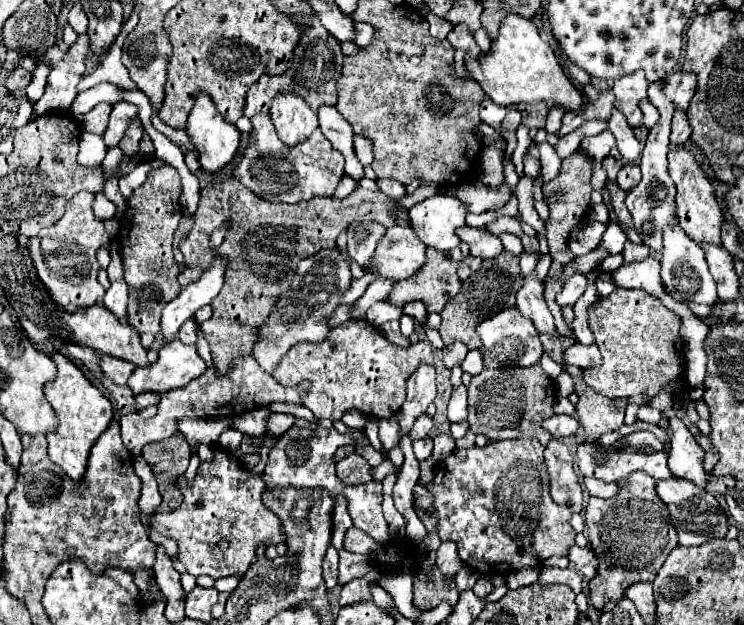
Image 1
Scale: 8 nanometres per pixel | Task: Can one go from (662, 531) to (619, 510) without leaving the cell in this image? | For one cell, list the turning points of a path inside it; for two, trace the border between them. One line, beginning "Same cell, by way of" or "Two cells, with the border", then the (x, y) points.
Same cell, by way of (641, 527)

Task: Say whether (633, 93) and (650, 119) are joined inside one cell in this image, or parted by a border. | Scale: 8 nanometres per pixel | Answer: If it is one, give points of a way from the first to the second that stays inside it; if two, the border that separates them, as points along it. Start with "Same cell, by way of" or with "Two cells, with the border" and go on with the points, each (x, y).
Two cells, with the border (642, 123), (643, 114), (641, 113), (639, 103), (643, 99), (648, 98)

